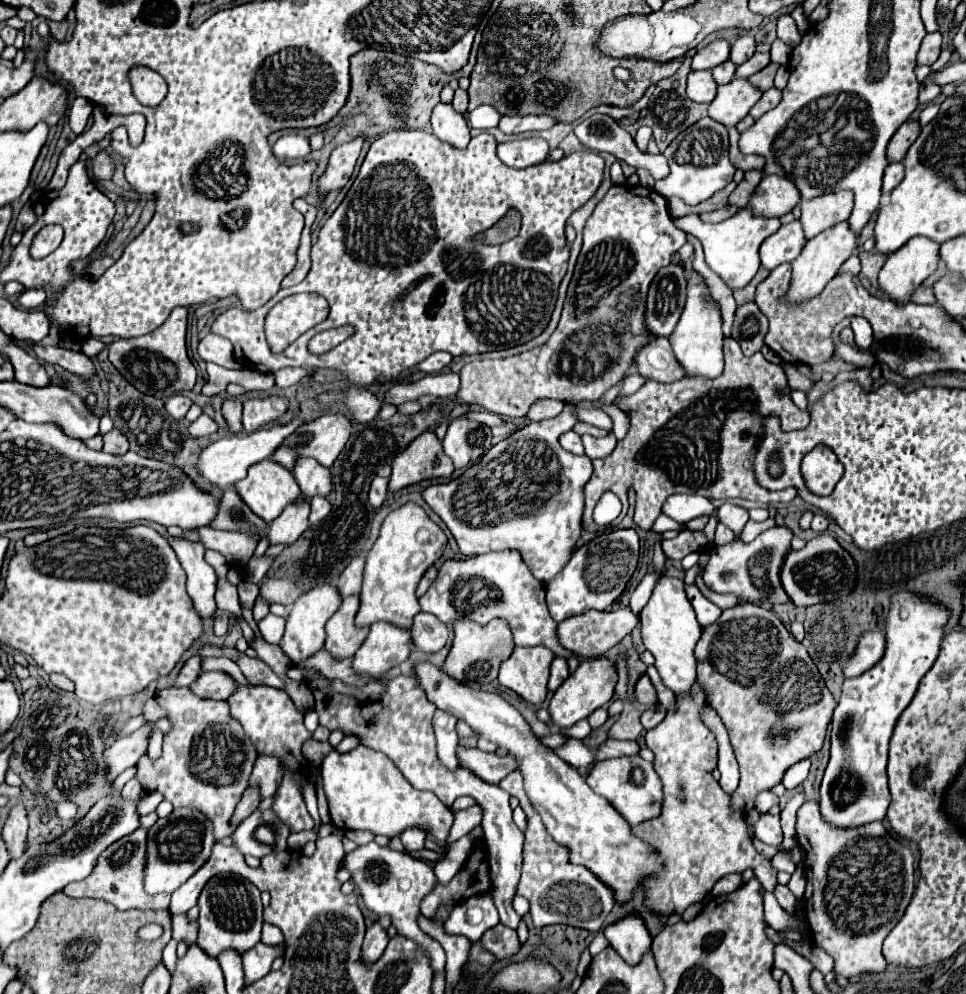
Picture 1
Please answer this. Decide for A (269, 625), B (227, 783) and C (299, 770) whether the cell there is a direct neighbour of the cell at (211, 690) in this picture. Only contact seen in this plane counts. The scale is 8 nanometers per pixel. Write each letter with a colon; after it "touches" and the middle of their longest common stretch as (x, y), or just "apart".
A: apart
B: touches (203, 697)
C: touches (233, 691)

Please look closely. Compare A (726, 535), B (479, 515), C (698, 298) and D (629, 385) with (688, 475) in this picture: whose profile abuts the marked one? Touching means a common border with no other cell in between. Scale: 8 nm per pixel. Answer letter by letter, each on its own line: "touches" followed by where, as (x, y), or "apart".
A: apart
B: touches (583, 494)
C: touches (719, 373)
D: touches (633, 393)

